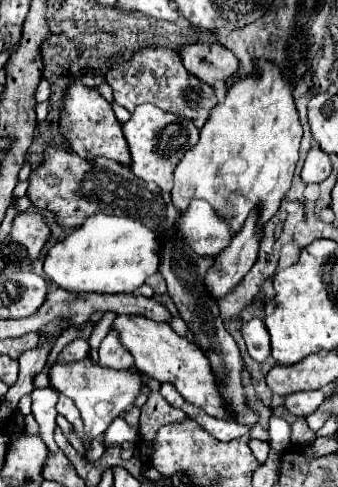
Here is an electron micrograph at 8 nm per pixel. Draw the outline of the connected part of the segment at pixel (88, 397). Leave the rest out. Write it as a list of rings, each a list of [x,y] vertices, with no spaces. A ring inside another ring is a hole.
[[[89,357],[77,363],[67,363],[67,365],[55,363],[49,367],[47,375],[55,389],[59,389],[63,395],[75,401],[75,407],[81,411],[85,437],[91,437],[91,439],[99,437],[115,417],[123,415],[135,403],[135,399],[141,395],[145,387],[143,375],[135,367],[117,371],[117,369],[101,367],[99,363],[93,363]]]

